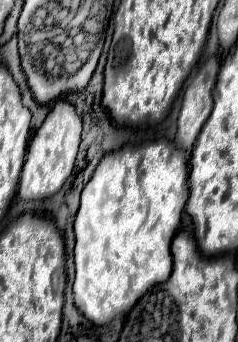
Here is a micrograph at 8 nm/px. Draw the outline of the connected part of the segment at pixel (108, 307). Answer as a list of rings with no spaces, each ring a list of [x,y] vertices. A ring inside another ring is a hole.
[[[158,139],[150,145],[140,145],[140,147],[132,147],[132,145],[126,145],[124,149],[120,151],[112,151],[108,155],[104,155],[104,159],[100,161],[100,165],[96,167],[92,179],[86,183],[84,191],[82,191],[82,201],[80,201],[80,209],[78,209],[78,215],[76,215],[76,221],[74,221],[74,231],[76,231],[76,281],[74,281],[74,303],[76,307],[80,309],[80,313],[90,319],[92,323],[96,325],[106,325],[110,323],[116,315],[126,315],[134,305],[136,301],[154,285],[158,283],[164,283],[170,273],[172,273],[172,253],[170,253],[170,243],[174,239],[174,233],[180,225],[180,219],[182,219],[182,209],[188,201],[188,155],[186,151],[178,149],[172,141],[168,139]]]

